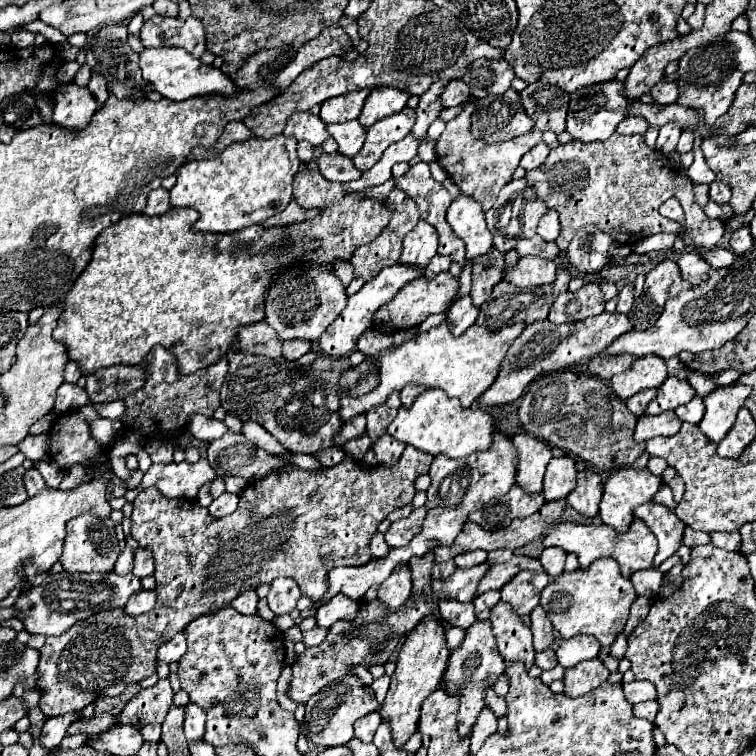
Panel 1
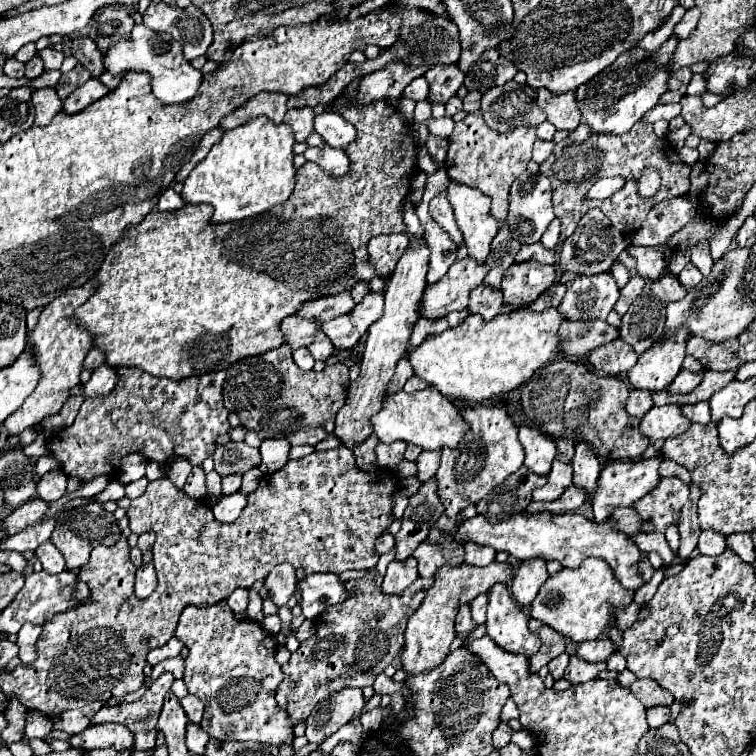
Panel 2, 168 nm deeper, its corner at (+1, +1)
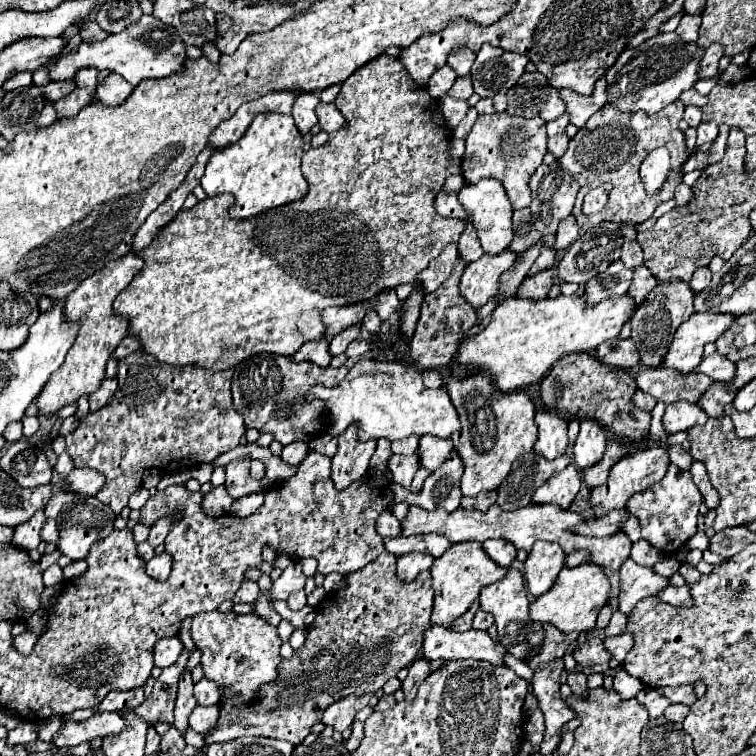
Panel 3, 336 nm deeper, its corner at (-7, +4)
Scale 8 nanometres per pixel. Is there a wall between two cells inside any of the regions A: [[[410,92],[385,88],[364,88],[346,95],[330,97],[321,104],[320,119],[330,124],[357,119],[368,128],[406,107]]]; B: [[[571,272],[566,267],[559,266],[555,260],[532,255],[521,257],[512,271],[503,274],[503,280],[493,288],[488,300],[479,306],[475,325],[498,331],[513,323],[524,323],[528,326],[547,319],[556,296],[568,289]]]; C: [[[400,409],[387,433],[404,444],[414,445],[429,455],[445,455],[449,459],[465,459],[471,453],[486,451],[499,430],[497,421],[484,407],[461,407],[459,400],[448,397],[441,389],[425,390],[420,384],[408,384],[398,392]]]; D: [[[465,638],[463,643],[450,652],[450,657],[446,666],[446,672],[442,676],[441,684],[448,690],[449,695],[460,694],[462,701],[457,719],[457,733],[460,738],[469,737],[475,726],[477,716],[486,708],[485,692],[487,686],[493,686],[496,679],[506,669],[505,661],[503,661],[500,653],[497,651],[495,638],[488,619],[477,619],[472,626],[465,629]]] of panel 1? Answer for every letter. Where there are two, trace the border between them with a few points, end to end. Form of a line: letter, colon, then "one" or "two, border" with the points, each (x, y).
A: two, border (371, 90), (364, 99), (357, 118)
B: two, border (558, 265), (553, 279), (549, 283), (542, 285), (523, 289), (508, 280), (503, 280)
C: two, border (425, 390), (408, 407), (401, 406)
D: one

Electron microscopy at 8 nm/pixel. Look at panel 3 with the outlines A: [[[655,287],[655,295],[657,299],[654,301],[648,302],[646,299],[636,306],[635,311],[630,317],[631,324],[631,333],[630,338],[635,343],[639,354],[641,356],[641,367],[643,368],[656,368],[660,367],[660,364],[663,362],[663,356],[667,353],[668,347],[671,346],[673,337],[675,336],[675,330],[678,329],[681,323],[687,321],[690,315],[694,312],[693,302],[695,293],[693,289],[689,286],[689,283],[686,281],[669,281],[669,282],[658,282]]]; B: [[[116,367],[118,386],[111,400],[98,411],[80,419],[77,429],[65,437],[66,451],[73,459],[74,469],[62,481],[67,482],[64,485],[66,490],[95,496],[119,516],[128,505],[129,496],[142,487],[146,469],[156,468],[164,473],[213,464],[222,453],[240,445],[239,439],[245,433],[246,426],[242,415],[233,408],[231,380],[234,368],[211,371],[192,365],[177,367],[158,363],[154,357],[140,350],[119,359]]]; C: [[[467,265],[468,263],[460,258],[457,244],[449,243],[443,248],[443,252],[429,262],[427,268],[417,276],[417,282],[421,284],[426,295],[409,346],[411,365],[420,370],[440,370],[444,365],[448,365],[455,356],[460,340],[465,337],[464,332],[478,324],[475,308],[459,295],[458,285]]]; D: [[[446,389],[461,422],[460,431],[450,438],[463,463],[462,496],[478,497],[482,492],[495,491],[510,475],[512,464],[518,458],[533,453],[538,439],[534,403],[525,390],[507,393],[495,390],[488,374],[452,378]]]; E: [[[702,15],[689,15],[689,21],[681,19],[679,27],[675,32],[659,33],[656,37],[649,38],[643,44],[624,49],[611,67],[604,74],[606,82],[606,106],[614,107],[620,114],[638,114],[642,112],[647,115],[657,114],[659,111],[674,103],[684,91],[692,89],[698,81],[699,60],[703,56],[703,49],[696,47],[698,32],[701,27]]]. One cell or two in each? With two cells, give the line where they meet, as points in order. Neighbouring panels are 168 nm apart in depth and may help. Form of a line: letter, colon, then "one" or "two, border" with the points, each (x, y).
A: one
B: two, border (74, 468), (94, 468), (102, 476), (103, 483), (94, 495)
C: two, border (459, 257), (449, 277), (442, 285), (426, 294)
D: one
E: two, border (673, 32), (676, 32), (686, 41), (695, 42)

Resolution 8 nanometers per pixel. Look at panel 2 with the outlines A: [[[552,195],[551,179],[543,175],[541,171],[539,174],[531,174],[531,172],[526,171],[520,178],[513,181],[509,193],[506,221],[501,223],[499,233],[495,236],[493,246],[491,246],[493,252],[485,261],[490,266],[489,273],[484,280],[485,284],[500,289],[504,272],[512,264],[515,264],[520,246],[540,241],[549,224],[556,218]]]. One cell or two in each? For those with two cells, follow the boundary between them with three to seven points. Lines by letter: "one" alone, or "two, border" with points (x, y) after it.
A: two, border (506, 220), (510, 234), (522, 244)

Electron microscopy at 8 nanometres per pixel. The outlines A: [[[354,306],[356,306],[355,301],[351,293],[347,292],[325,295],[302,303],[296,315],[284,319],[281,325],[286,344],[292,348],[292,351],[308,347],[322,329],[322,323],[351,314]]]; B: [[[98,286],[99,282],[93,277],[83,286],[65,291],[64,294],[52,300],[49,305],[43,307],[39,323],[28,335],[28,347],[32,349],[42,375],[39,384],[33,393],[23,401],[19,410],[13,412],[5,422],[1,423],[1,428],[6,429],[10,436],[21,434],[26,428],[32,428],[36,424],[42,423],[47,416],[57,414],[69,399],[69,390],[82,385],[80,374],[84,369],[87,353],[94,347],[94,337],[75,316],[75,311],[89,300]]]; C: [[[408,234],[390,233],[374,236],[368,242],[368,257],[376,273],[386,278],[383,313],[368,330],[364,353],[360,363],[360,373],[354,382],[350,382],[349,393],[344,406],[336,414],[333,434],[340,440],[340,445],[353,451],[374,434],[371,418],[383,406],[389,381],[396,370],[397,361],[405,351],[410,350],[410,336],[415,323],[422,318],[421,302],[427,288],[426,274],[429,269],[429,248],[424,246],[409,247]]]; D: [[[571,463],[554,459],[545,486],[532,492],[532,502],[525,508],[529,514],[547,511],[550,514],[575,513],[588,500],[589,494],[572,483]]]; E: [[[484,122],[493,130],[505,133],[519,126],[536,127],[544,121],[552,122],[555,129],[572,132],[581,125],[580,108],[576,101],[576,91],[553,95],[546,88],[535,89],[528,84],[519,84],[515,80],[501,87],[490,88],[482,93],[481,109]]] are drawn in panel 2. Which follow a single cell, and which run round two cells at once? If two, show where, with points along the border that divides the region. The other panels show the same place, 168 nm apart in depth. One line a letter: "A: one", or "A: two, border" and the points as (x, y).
A: two, border (296, 315), (313, 317), (322, 322)
B: one
C: two, border (408, 247), (396, 261), (394, 269), (387, 278)
D: two, border (572, 483), (555, 499), (532, 501)
E: two, border (538, 89), (536, 100), (546, 115), (547, 120)

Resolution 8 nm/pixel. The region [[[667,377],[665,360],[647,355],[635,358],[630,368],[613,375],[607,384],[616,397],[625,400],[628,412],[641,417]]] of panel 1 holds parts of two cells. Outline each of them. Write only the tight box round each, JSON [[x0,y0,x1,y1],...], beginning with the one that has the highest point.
[[607,355,669,400],[625,388,657,417]]

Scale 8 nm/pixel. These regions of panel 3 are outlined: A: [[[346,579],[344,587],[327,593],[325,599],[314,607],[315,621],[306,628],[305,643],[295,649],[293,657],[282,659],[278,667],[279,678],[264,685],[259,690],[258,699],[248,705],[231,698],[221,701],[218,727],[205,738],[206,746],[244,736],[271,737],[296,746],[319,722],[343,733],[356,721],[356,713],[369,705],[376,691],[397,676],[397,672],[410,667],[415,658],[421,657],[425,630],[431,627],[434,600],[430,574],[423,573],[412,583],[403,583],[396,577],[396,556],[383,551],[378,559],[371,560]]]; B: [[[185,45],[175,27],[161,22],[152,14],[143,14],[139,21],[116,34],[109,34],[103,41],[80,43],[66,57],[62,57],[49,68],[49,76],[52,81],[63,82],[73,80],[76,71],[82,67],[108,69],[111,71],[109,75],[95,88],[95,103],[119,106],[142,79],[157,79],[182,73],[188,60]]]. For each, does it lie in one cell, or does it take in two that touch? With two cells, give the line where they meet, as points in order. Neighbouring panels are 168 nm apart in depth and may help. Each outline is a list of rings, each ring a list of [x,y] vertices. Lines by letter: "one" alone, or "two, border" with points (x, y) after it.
A: two, border (373, 694), (371, 692), (357, 695), (349, 694), (335, 700), (322, 713), (321, 721)
B: two, border (111, 72), (122, 76), (133, 86)

